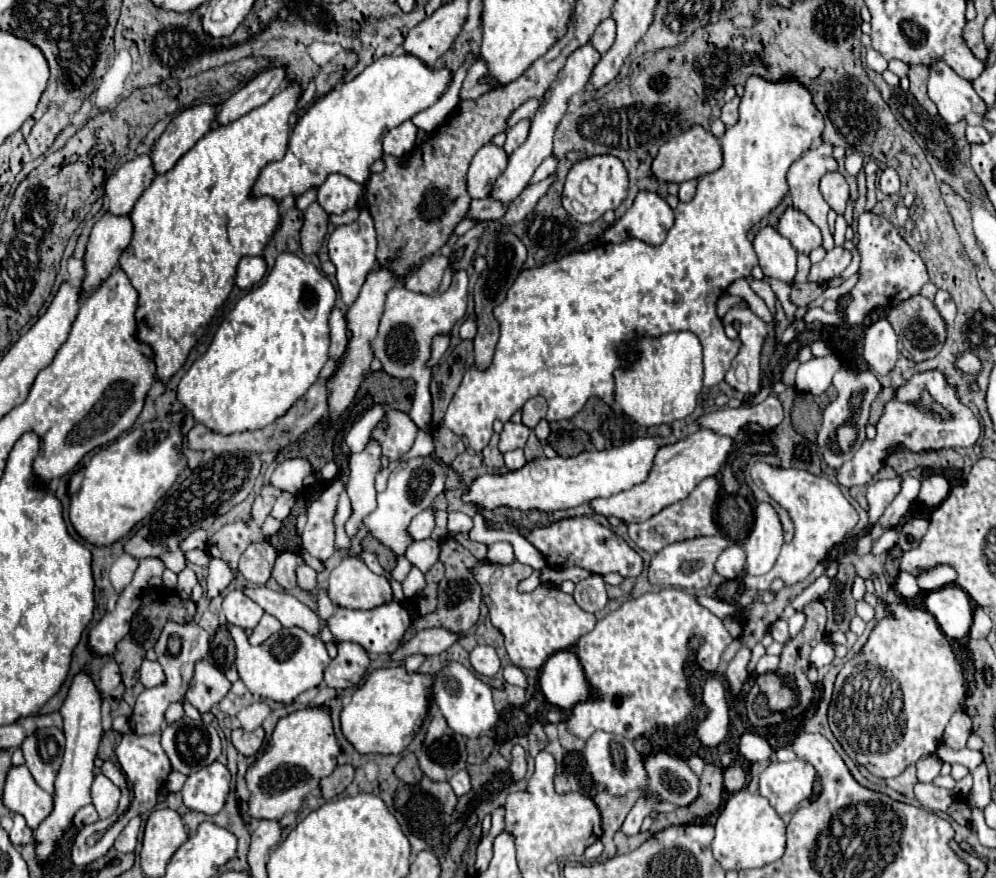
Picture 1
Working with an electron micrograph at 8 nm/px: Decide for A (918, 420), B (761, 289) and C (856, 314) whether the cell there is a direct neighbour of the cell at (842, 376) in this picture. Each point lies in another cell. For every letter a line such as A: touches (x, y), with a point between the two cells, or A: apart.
A: touches (853, 454)
B: apart
C: apart

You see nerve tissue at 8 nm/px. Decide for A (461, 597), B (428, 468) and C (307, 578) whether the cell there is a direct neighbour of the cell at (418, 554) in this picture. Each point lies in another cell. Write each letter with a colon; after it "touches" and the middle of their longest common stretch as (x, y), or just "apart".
A: touches (440, 550)
B: touches (405, 554)
C: apart

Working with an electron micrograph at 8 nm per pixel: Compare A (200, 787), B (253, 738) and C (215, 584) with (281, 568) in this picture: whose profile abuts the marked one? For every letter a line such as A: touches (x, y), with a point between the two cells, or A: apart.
A: apart
B: apart
C: apart

